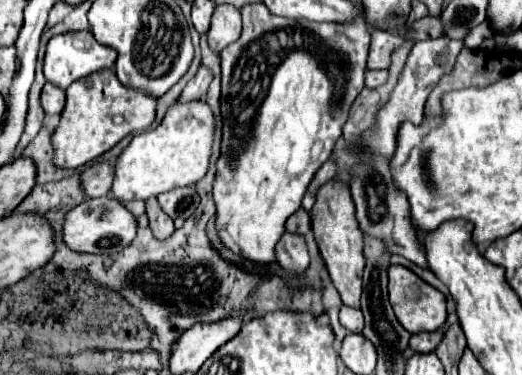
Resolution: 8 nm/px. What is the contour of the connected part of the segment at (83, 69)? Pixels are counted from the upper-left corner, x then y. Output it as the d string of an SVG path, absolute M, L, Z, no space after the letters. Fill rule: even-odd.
M90 31L64 33L64 35L56 35L48 41L46 57L44 57L44 75L52 85L66 89L70 83L74 83L80 77L86 77L100 69L112 67L114 61L116 61L116 51L106 45L100 45Z

